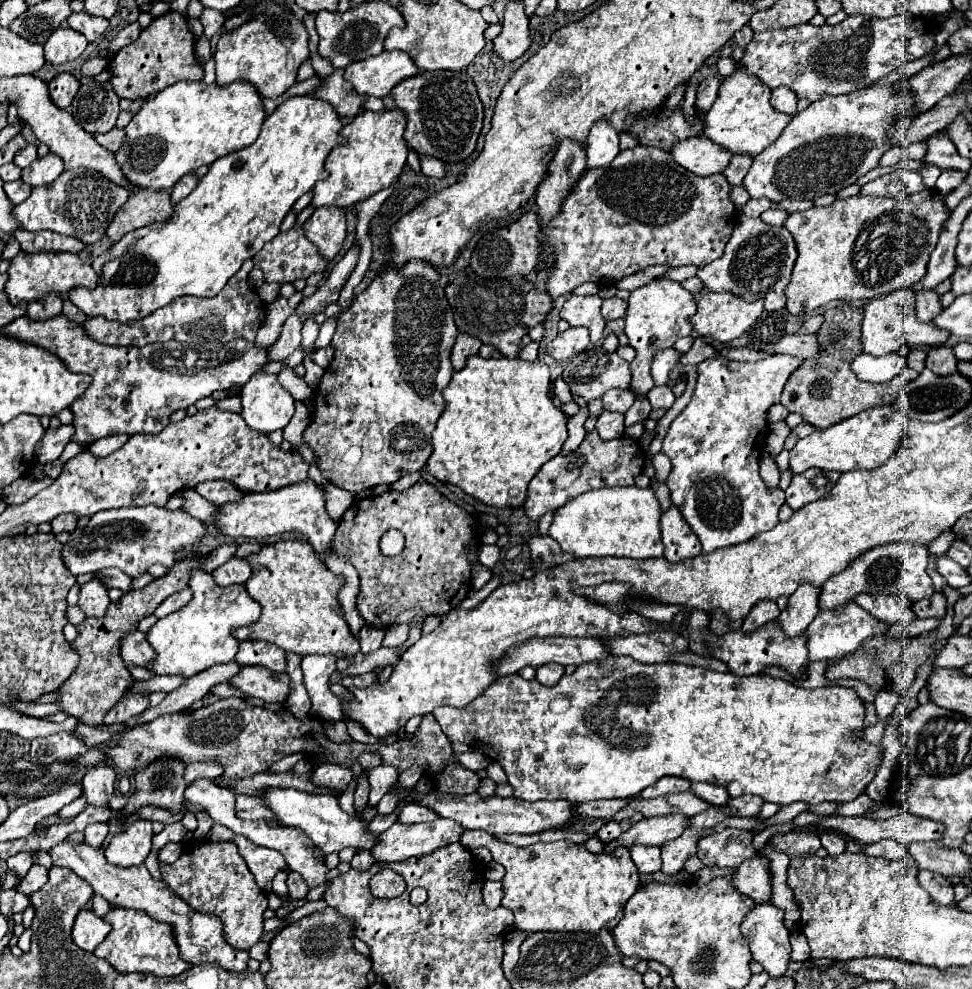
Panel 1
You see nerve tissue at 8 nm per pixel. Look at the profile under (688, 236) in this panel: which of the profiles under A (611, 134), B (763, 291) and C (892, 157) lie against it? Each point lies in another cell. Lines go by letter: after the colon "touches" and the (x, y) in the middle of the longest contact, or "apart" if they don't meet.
A: touches (605, 167)
B: touches (724, 247)
C: apart

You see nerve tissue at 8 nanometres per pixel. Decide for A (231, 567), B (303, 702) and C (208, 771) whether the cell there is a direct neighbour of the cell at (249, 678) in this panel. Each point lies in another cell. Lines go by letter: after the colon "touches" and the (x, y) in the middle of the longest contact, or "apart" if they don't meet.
A: apart
B: touches (289, 686)
C: apart

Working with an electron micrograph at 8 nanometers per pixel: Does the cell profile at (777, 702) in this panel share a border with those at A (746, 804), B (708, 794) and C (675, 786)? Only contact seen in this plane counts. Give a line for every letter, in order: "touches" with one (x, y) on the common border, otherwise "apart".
A: touches (749, 794)
B: touches (714, 783)
C: touches (662, 777)

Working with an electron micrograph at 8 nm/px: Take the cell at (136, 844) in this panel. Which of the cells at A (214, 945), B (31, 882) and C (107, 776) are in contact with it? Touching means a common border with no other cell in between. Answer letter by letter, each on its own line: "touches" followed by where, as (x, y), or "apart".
A: touches (120, 865)
B: apart
C: apart

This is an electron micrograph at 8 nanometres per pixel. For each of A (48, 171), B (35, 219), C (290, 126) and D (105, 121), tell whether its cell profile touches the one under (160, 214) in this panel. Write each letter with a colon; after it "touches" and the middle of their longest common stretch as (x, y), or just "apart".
A: apart
B: touches (117, 211)
C: touches (145, 225)
D: apart

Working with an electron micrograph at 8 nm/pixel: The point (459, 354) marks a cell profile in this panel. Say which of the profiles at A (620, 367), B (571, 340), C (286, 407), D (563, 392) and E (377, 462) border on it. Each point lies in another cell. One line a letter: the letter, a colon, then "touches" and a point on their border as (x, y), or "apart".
A: apart
B: apart
C: apart
D: apart
E: touches (451, 351)

